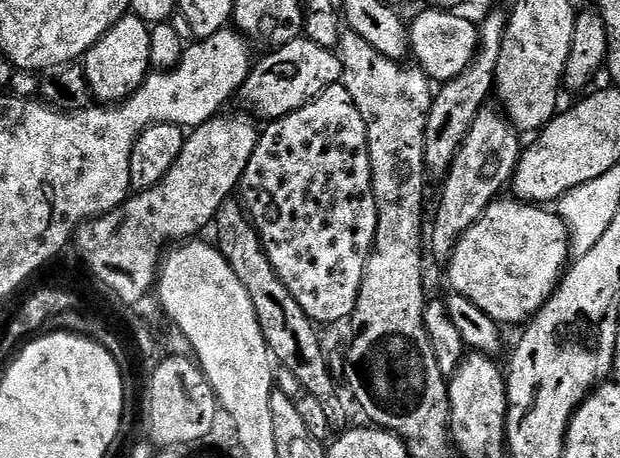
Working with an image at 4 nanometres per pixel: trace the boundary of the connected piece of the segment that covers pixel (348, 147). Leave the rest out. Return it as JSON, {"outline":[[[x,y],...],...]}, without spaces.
{"outline":[[[338,83],[328,86],[327,89],[318,94],[315,98],[308,102],[307,105],[302,106],[300,109],[294,111],[293,113],[279,120],[272,120],[266,127],[268,128],[265,131],[263,129],[260,132],[259,141],[248,161],[246,169],[244,170],[244,173],[240,180],[239,195],[241,193],[241,199],[243,201],[241,203],[243,209],[247,214],[249,220],[251,221],[260,241],[262,242],[263,253],[268,257],[268,261],[272,265],[273,271],[275,272],[276,276],[279,277],[280,283],[283,284],[288,293],[292,295],[292,299],[296,301],[300,309],[303,311],[304,315],[308,317],[311,322],[317,325],[320,325],[320,323],[335,323],[337,321],[340,321],[340,323],[344,322],[345,320],[348,320],[349,316],[356,307],[357,295],[360,293],[360,285],[363,282],[364,267],[367,265],[367,260],[371,255],[371,249],[375,243],[376,237],[377,209],[375,196],[372,193],[371,156],[369,155],[369,151],[367,150],[365,125],[362,122],[361,115],[358,114],[357,107],[354,106],[353,99],[345,91],[345,87],[342,85],[342,83]]]}

